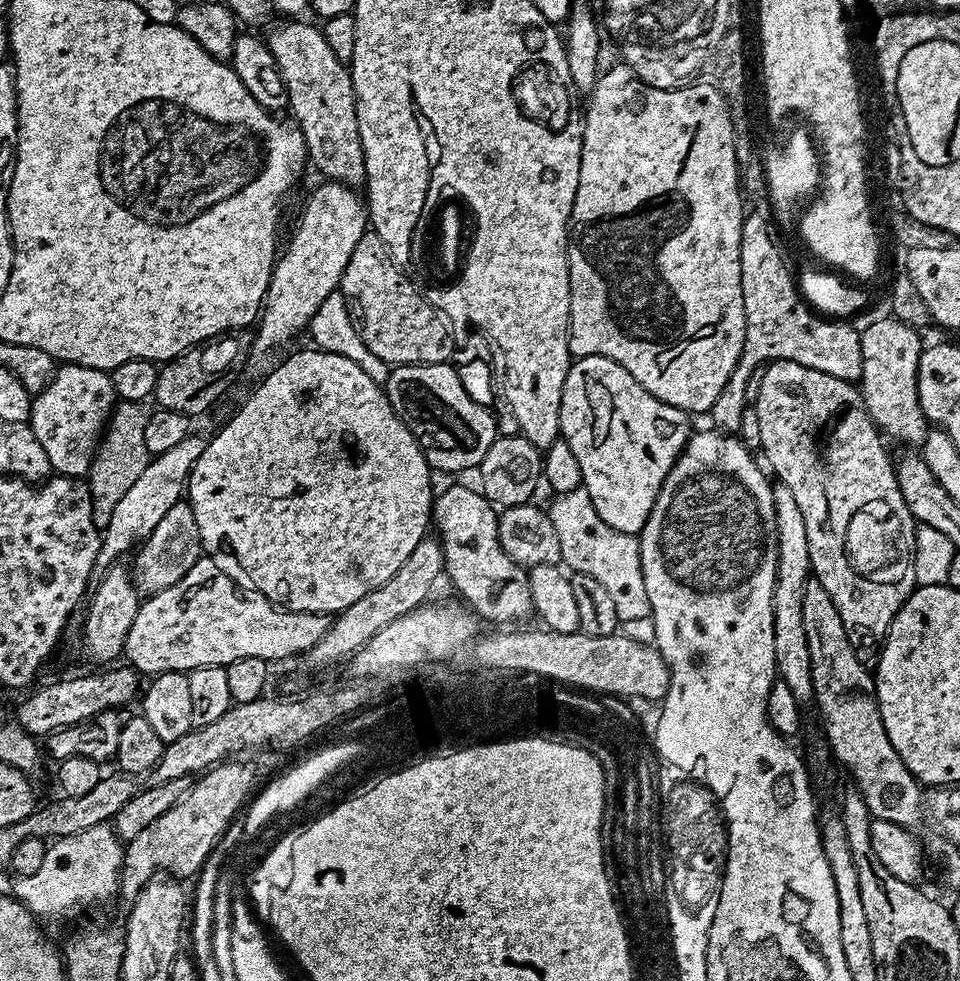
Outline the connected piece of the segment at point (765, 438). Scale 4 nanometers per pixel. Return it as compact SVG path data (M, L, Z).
M777 360L764 368L762 386L758 390L758 398L754 402L758 414L758 425L761 426L762 455L768 459L767 467L776 471L776 480L784 484L794 494L794 502L798 502L798 510L802 510L802 522L806 524L806 542L808 543L808 563L814 573L814 579L830 594L834 606L838 606L838 614L849 634L865 632L868 636L887 637L888 627L894 622L898 610L908 600L908 596L917 587L914 574L914 550L916 549L917 521L913 520L906 502L902 498L902 490L896 481L896 469L893 461L888 461L888 454L880 445L881 433L868 417L864 409L861 393L847 380L839 380L830 374L822 374L822 370L810 370L810 366L796 364L792 360Z

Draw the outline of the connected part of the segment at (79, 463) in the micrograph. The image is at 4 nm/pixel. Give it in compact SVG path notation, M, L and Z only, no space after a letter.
M67 362L55 369L52 381L31 397L32 410L27 419L34 430L34 438L42 442L46 458L50 458L53 473L77 478L89 475L102 433L112 419L117 400L112 377L105 369Z

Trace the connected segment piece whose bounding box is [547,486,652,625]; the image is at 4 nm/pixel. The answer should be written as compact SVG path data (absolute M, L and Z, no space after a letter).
M583 486L559 493L555 499L547 513L558 534L561 561L568 563L573 573L602 582L602 586L610 590L614 610L625 625L635 620L647 621L652 607L642 583L639 539L631 532L616 532L606 526L606 522L598 518L598 510L594 510L594 502L590 502L590 494Z

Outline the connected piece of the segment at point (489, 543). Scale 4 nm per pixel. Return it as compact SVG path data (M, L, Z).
M452 484L441 492L439 489L432 501L430 520L444 552L443 571L452 579L453 586L468 599L467 607L477 617L520 620L527 612L533 611L525 569L514 563L500 548L497 509L488 503L483 492L472 488Z

